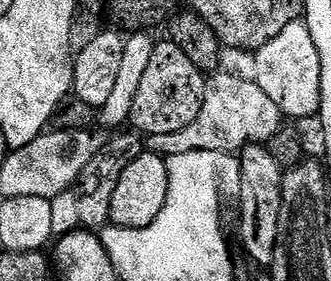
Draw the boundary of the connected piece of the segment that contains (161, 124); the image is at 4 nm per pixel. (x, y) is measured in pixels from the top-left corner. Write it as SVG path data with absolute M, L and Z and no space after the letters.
M170 39L160 40L153 51L153 59L149 59L149 68L145 75L141 75L141 87L137 87L137 99L133 99L130 124L147 137L173 135L173 131L181 131L197 119L206 86L207 77L193 67L185 51Z

